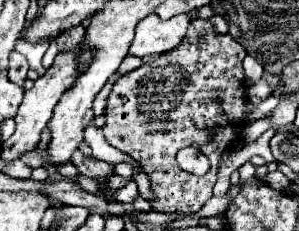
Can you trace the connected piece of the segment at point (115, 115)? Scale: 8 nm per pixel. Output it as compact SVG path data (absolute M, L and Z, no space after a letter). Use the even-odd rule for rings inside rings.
M193 20L189 24L185 40L175 50L169 50L155 62L147 62L141 68L127 72L113 84L103 114L103 134L111 146L135 158L149 174L155 198L161 202L161 206L155 210L193 214L201 210L201 206L213 196L219 160L239 140L241 122L245 120L245 106L249 102L245 94L245 72L241 66L245 56L245 48L241 48L241 44L237 44L229 34L215 32L209 20ZM183 146L193 146L209 158L211 168L205 176L195 176L179 168L175 154Z

